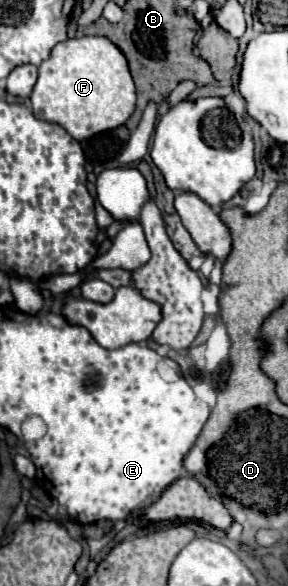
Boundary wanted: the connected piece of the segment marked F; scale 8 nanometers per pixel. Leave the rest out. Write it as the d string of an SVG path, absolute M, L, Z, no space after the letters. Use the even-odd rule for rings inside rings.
M104 36L68 38L56 44L38 68L38 82L30 94L38 120L60 124L74 140L114 130L124 124L136 106L136 88L122 52Z

